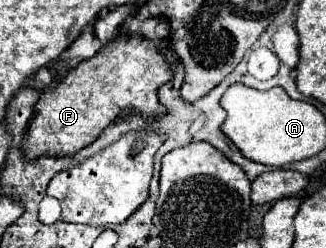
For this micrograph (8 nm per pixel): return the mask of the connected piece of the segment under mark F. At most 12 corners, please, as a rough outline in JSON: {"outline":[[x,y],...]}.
{"outline":[[116,39],[48,85],[26,159],[84,149],[126,109],[160,111],[172,69]]}

